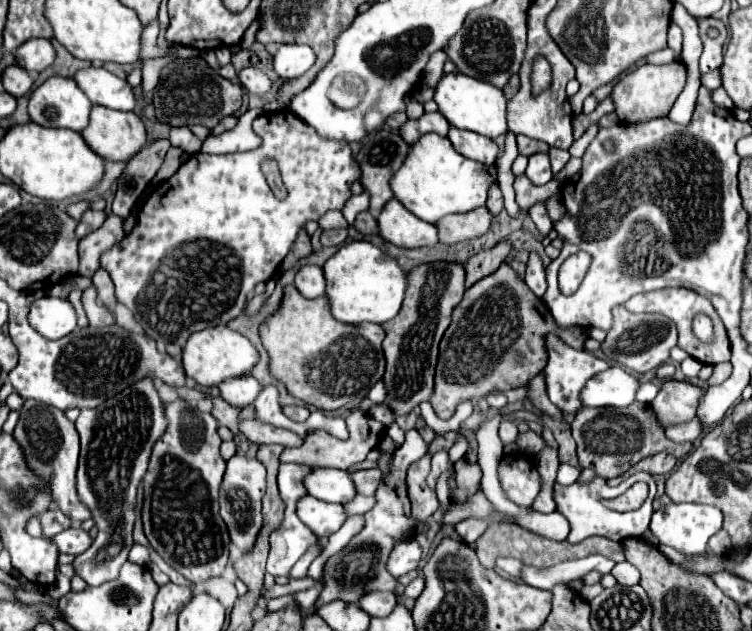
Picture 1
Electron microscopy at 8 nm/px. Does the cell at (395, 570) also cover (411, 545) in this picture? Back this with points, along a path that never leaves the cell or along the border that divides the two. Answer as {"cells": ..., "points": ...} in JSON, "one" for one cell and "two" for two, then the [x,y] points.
{"cells":"one","points":[[403,558]]}

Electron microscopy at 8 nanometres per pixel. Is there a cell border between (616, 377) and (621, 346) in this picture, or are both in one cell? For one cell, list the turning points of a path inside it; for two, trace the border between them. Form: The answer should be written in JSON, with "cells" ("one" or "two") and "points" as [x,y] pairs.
{"cells":"two","points":[[612,364],[621,366],[623,369],[627,369],[627,371],[631,371],[631,373],[637,374],[639,377]]}

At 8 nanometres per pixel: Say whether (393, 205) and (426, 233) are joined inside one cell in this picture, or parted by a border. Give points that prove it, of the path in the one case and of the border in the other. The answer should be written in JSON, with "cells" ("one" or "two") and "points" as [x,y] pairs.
{"cells":"one","points":[[405,227]]}

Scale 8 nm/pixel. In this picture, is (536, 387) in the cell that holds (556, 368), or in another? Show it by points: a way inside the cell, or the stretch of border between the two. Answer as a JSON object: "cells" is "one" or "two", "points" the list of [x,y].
{"cells":"two","points":[[543,373],[545,376],[548,398],[552,401],[552,404],[555,404],[563,413]]}

